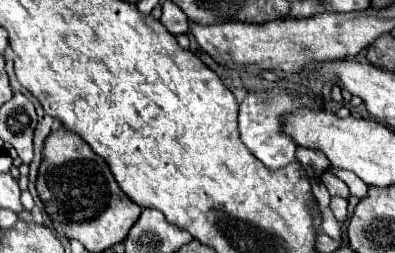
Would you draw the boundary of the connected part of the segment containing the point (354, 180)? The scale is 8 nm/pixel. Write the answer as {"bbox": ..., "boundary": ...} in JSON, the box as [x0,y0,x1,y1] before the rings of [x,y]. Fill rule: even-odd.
{"bbox":[329,167,367,199],"boundary":[[[329,167],[329,169],[333,169],[333,173],[339,177],[339,179],[343,179],[345,181],[345,185],[349,187],[349,191],[351,191],[351,197],[357,197],[357,199],[363,199],[365,195],[367,195],[367,183],[363,183],[355,173],[351,173],[351,171],[343,171],[343,169],[335,169],[335,167]]]}

